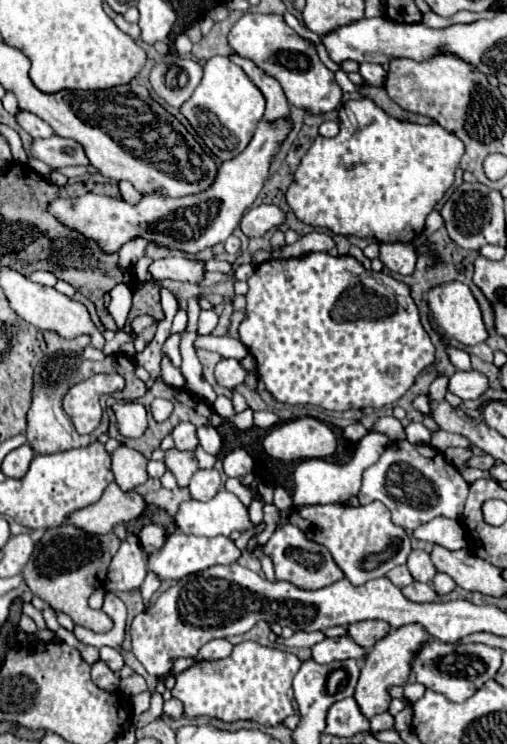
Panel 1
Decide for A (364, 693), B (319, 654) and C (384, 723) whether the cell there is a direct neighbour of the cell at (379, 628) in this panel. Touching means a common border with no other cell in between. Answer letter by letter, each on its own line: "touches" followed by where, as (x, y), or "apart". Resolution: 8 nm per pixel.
A: touches (379, 640)
B: touches (357, 643)
C: apart

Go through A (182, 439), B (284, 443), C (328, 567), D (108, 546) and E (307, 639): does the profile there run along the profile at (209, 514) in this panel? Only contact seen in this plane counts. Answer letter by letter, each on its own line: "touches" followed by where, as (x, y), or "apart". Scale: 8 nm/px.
A: apart
B: apart
C: apart
D: apart
E: apart

